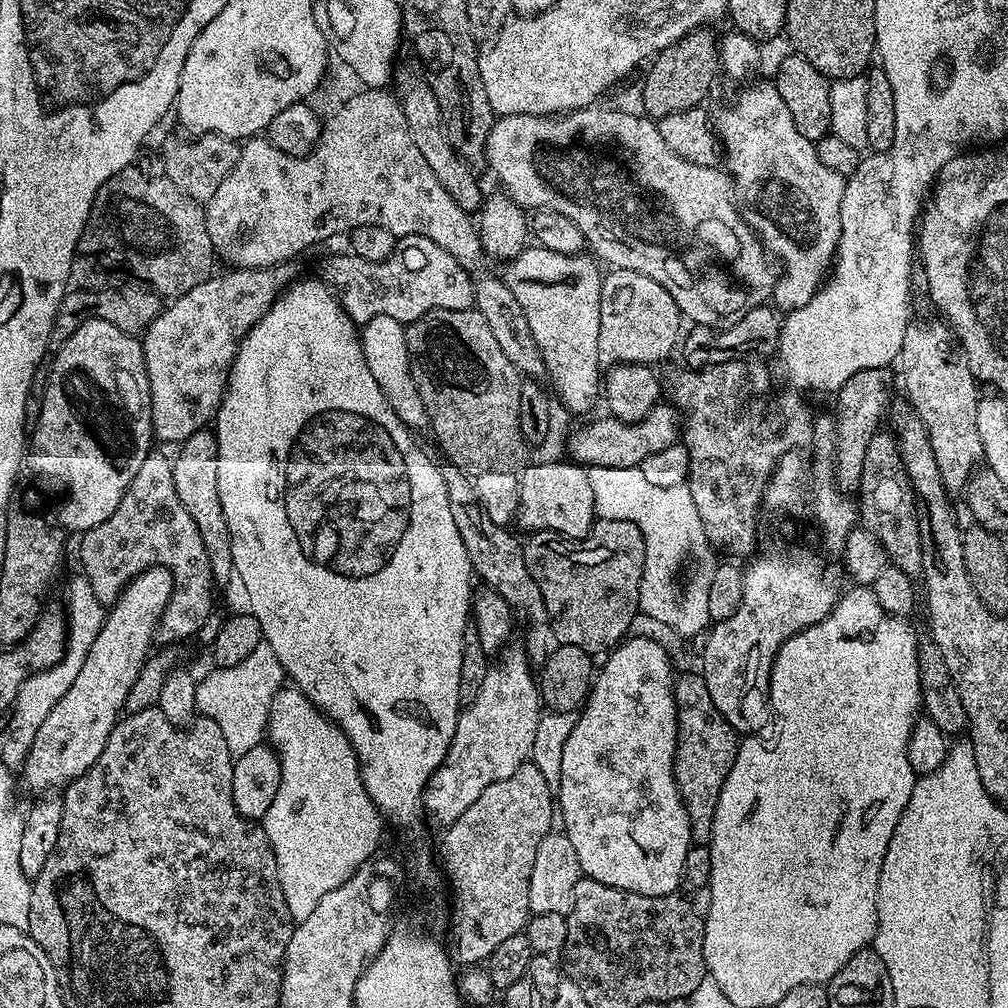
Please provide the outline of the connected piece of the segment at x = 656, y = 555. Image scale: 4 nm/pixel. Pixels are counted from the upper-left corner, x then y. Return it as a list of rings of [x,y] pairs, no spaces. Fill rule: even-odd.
[[[592,467],[587,471],[590,478],[591,490],[594,492],[597,515],[604,520],[633,522],[642,531],[646,547],[646,559],[643,562],[643,574],[638,590],[639,613],[666,624],[675,630],[679,637],[696,636],[700,632],[705,633],[711,625],[710,610],[707,597],[710,590],[710,578],[713,565],[709,554],[711,547],[705,538],[705,530],[698,513],[698,506],[694,503],[687,485],[678,487],[662,487],[651,484],[642,473],[640,467]],[[693,555],[704,563],[694,576],[689,580],[684,590],[680,593],[674,585],[686,558]]]

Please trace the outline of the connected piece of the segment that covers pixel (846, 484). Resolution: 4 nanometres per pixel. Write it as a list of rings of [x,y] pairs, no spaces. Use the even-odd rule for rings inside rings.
[[[891,367],[858,370],[835,393],[836,412],[834,411],[834,479],[837,488],[845,494],[852,494],[859,489],[862,478],[862,466],[866,463],[866,446],[870,438],[881,431],[883,422],[893,407]]]

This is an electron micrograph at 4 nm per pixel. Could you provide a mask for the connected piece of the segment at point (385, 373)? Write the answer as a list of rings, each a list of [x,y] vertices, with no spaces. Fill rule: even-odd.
[[[378,314],[378,318],[370,318],[359,329],[362,354],[366,358],[366,366],[370,366],[370,374],[374,374],[374,382],[378,382],[378,390],[386,394],[386,402],[398,414],[401,422],[410,430],[429,427],[426,406],[422,402],[422,394],[418,394],[418,386],[412,373],[412,359],[406,344],[405,325],[398,318],[390,318],[386,314]]]

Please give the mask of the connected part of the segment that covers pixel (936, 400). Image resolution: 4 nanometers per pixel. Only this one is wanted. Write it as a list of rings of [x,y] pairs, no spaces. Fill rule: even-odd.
[[[909,319],[898,365],[904,375],[907,403],[912,405],[918,418],[922,418],[930,446],[934,446],[938,474],[942,474],[942,482],[948,487],[949,493],[956,494],[967,489],[968,479],[984,460],[982,438],[978,434],[978,406],[982,392],[979,392],[981,389],[951,326],[943,319],[935,319]]]

